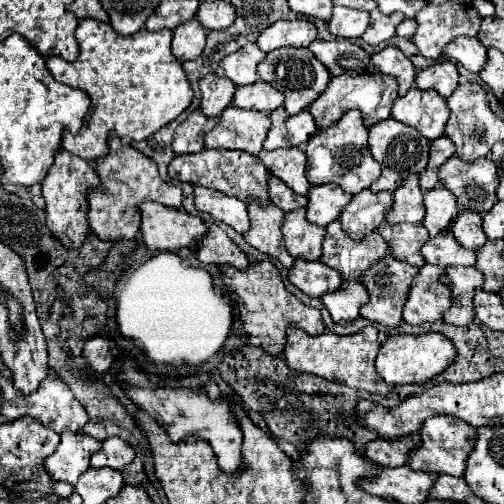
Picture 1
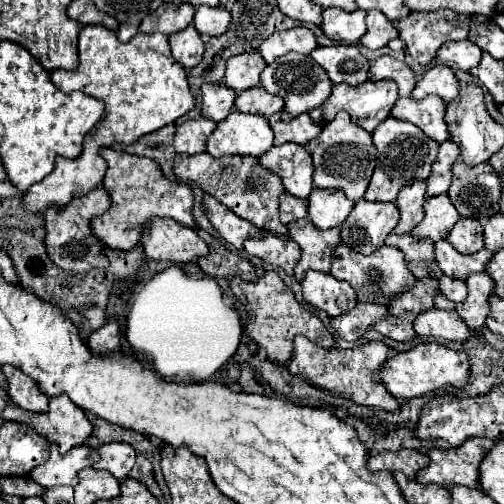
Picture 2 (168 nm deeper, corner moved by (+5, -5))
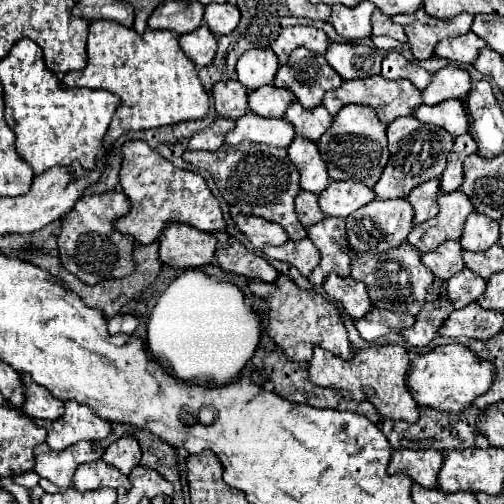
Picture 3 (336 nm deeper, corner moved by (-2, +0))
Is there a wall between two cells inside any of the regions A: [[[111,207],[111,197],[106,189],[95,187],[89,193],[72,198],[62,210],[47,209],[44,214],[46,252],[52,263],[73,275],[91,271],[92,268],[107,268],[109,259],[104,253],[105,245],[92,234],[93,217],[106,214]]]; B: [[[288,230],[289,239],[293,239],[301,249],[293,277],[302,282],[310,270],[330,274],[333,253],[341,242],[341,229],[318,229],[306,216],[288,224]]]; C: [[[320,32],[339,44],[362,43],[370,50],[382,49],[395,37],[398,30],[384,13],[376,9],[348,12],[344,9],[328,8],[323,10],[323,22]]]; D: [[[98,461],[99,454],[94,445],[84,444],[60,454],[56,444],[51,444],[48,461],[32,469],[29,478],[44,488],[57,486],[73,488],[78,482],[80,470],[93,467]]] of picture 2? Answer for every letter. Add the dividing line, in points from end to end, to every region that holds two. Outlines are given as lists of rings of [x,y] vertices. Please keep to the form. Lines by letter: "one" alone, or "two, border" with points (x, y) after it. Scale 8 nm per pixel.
A: one
B: one
C: two, border (367, 12), (365, 16), (366, 30), (359, 39), (359, 42)
D: one

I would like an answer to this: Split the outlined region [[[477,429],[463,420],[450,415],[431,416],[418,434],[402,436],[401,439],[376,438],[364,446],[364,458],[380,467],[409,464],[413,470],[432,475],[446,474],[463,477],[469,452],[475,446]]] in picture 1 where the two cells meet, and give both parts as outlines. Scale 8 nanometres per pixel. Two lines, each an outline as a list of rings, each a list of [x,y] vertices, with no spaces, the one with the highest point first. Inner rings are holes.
[[[450,415],[431,416],[418,433],[420,443],[409,453],[407,464],[413,470],[427,472],[432,475],[446,474],[463,477],[469,452],[475,446],[477,429],[463,420]]]
[[[418,434],[402,436],[401,439],[376,438],[364,446],[364,458],[380,467],[406,464],[409,453],[420,443]]]

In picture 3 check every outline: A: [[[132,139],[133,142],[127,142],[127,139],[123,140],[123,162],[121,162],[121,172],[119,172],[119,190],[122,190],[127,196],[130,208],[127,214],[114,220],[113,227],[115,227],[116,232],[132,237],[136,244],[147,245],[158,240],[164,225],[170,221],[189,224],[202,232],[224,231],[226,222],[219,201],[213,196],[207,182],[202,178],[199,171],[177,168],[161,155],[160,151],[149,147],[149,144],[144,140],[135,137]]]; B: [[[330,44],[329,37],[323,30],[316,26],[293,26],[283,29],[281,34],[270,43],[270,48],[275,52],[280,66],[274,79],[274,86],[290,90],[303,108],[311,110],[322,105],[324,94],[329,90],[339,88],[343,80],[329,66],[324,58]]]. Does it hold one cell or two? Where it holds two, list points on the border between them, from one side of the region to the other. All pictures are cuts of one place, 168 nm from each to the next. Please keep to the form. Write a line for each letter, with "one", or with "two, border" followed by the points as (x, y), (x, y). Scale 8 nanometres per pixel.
A: one
B: two, border (323, 55), (310, 51), (306, 47), (299, 46), (280, 65)

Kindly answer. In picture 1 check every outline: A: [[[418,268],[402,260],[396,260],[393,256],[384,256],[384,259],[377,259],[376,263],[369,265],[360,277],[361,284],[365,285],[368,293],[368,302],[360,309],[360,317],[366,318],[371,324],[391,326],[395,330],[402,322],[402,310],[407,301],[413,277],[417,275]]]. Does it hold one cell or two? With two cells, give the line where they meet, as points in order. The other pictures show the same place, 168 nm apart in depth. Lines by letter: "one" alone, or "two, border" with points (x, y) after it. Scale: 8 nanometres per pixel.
A: one

